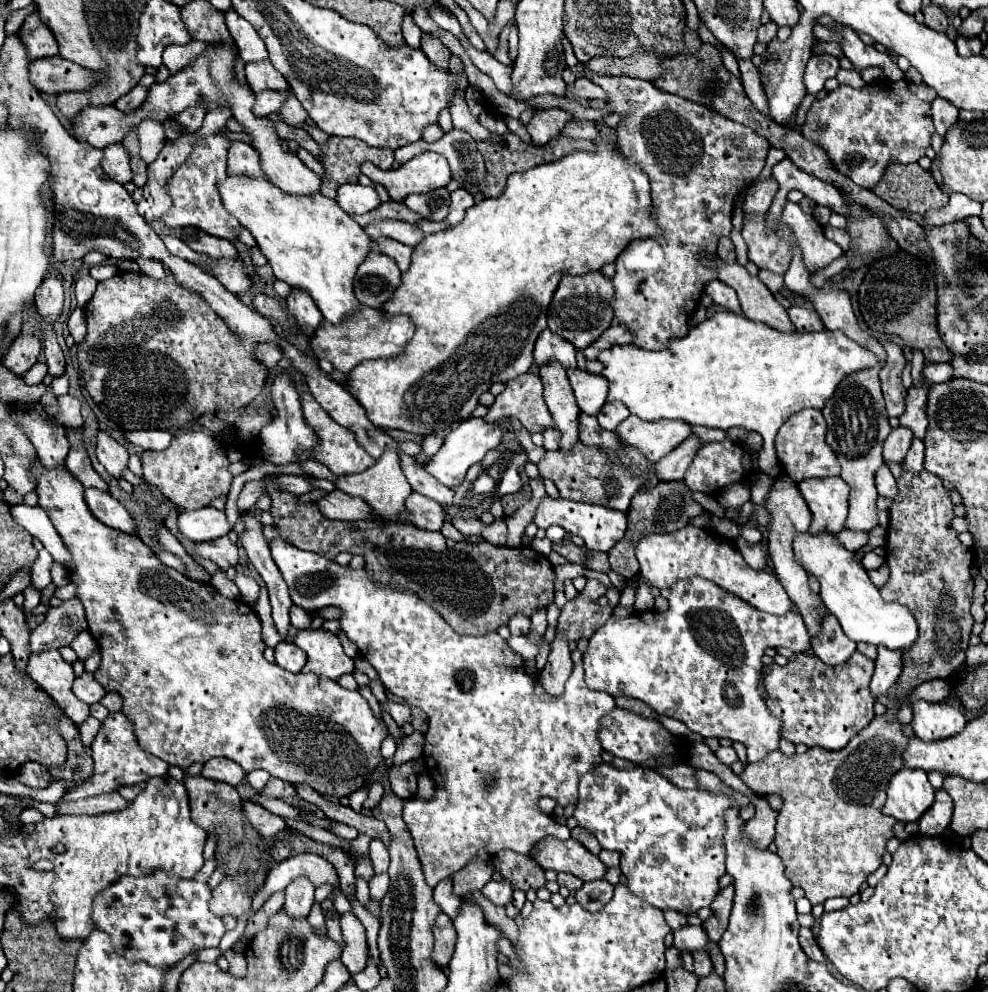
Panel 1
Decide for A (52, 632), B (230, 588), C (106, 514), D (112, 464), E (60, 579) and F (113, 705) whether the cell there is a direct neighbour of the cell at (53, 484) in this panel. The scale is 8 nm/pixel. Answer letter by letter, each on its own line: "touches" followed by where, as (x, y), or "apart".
A: touches (84, 611)
B: touches (221, 594)
C: touches (100, 520)
D: apart
E: touches (67, 574)
F: touches (118, 695)

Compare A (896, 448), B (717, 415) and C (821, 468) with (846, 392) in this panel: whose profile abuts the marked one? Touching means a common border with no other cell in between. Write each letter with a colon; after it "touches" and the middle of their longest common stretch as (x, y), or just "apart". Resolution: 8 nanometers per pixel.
A: touches (882, 447)
B: touches (844, 377)
C: touches (828, 444)

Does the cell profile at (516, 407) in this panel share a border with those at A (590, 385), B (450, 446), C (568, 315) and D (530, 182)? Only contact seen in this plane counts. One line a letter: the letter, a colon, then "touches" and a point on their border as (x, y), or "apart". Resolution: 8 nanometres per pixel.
A: apart
B: touches (491, 421)
C: apart
D: touches (517, 377)

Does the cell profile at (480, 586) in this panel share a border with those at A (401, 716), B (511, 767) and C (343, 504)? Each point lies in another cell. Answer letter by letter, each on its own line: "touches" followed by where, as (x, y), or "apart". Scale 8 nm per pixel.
A: apart
B: touches (428, 605)
C: touches (337, 519)

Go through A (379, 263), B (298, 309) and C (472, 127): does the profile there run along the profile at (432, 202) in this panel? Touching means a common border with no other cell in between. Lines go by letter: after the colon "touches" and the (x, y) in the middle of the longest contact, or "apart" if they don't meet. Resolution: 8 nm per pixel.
A: apart
B: apart
C: apart

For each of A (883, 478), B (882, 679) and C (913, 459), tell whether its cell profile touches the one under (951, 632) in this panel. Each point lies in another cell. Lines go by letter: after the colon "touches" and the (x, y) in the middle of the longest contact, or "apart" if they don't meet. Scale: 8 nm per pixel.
A: touches (897, 489)
B: touches (899, 675)
C: touches (913, 472)

